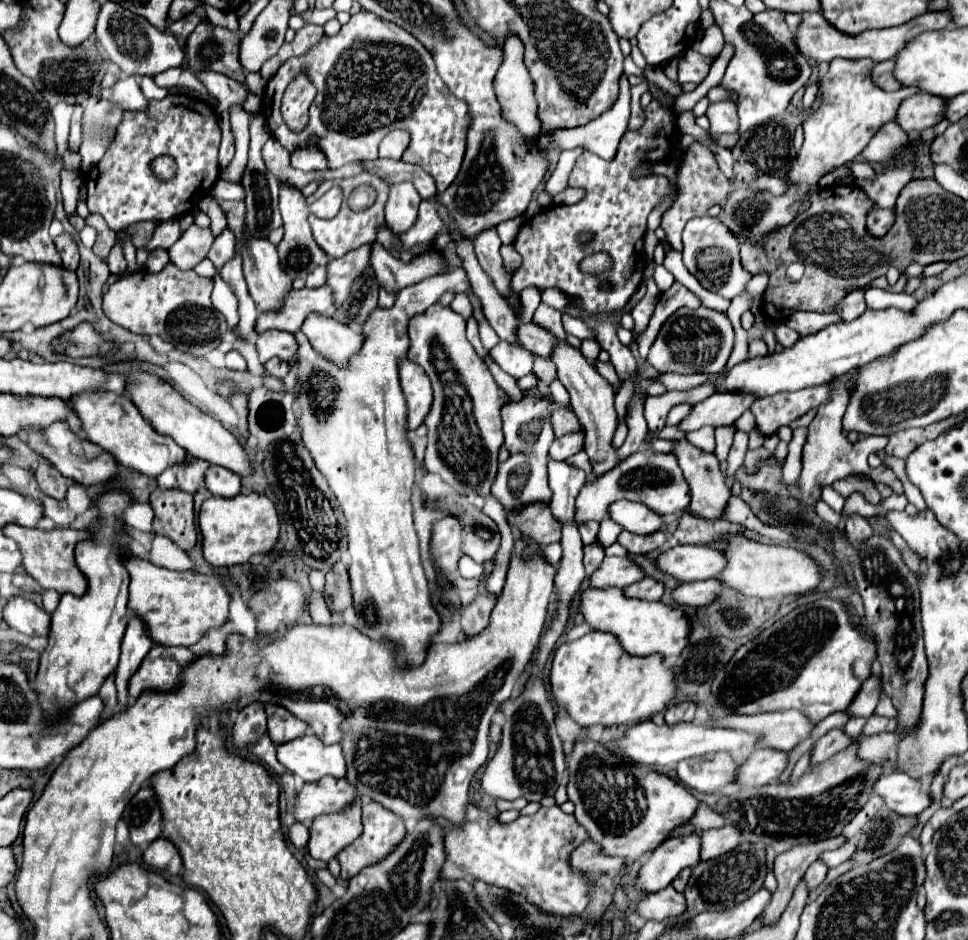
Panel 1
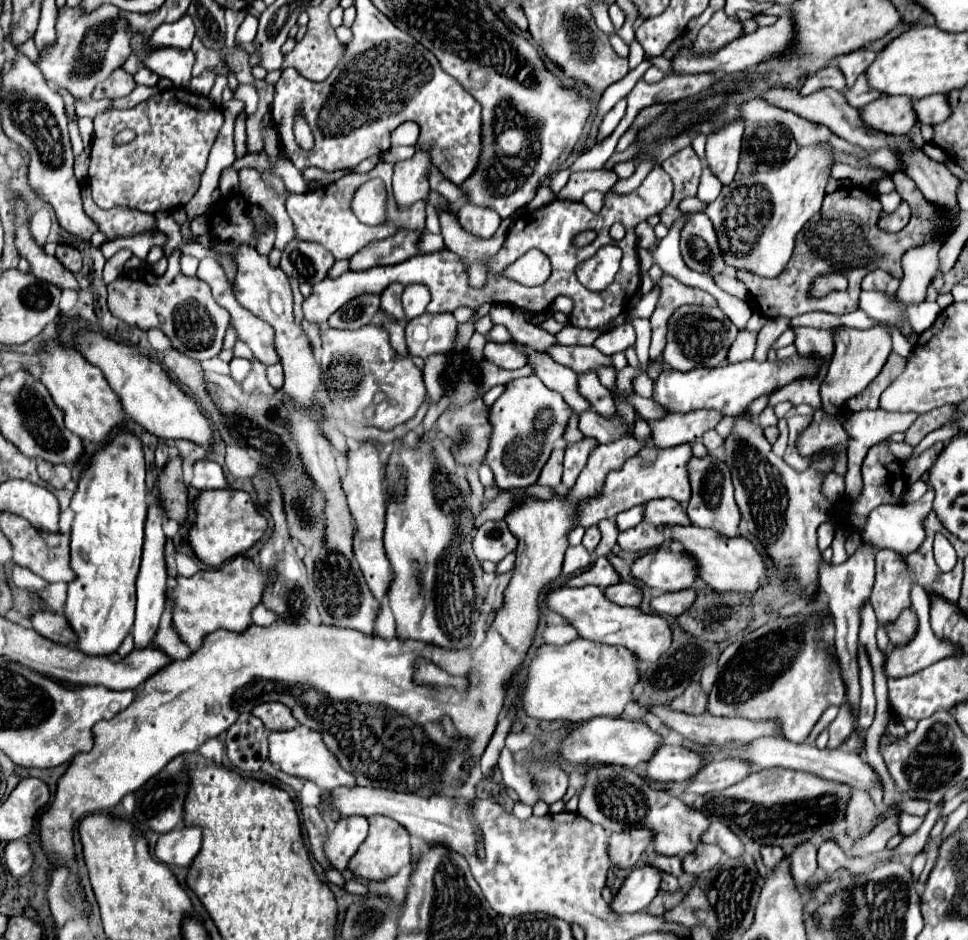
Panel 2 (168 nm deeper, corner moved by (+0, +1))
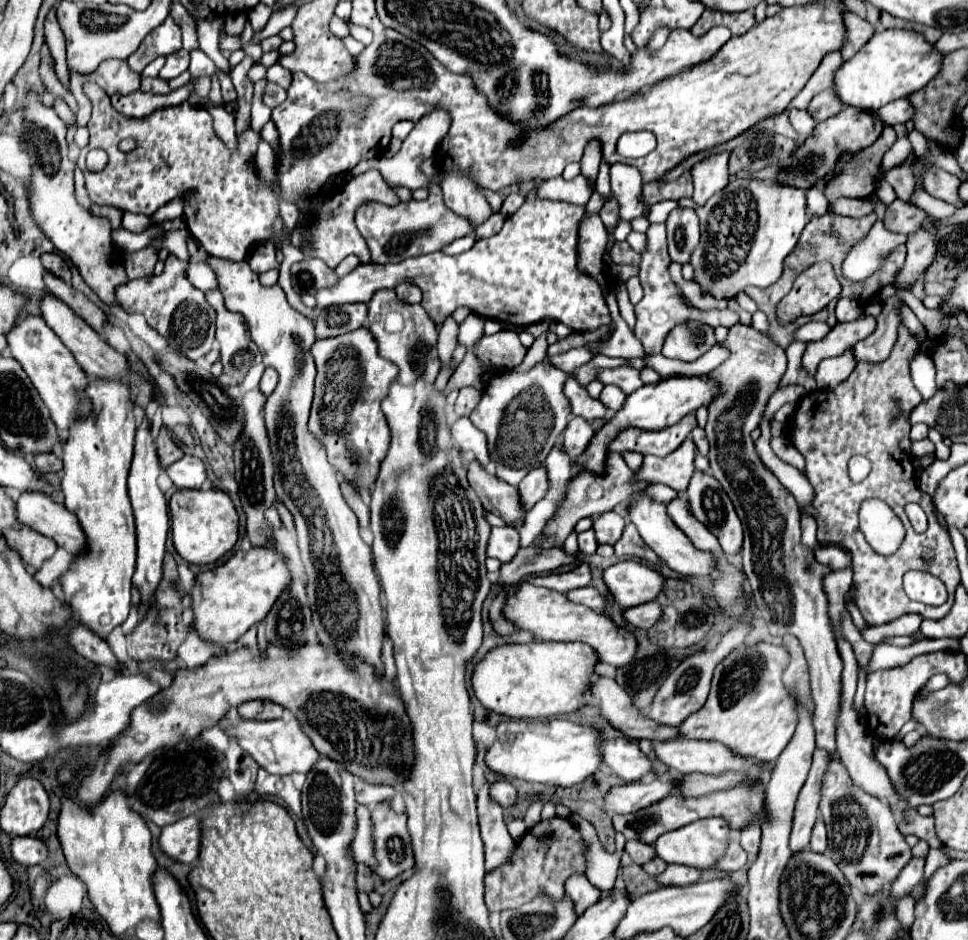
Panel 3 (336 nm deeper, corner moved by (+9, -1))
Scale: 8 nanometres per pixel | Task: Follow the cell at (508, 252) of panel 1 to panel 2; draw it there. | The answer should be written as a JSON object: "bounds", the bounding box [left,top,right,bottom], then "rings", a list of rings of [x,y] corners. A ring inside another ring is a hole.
{"bounds":[507,249,551,287],"rings":[[[537,249],[525,253],[523,257],[519,257],[519,261],[515,261],[513,265],[507,267],[507,277],[527,285],[527,287],[535,287],[541,285],[551,271],[551,263],[543,257],[543,253],[539,253]]]}

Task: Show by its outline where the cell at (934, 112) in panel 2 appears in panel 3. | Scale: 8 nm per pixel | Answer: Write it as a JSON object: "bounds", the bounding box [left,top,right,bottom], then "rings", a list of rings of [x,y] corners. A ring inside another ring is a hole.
{"bounds":[876,99,914,125],"rings":[[[896,99],[894,103],[888,103],[886,107],[876,111],[878,117],[886,123],[886,125],[896,125],[896,123],[906,123],[910,119],[914,119],[914,107],[910,107],[908,99]]]}

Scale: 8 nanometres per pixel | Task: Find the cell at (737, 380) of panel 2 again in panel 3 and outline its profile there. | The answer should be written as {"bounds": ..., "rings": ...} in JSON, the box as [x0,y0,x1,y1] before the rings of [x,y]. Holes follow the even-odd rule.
{"bounds":[576,377,720,473],"rings":[[[668,377],[668,379],[660,379],[658,383],[652,383],[652,385],[642,385],[626,399],[624,407],[618,413],[614,413],[608,419],[608,423],[594,435],[594,439],[588,445],[588,449],[584,451],[584,455],[576,461],[576,467],[588,469],[592,473],[602,473],[604,459],[606,459],[606,445],[618,435],[618,431],[622,431],[626,427],[638,427],[638,429],[650,429],[650,431],[670,427],[670,425],[678,423],[684,415],[694,413],[700,407],[708,407],[716,399],[718,391],[720,391],[718,383],[714,383],[714,379],[710,379],[710,377]]]}

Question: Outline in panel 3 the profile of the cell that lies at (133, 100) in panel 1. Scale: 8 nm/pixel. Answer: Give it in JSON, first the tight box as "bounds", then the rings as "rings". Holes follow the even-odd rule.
{"bounds":[70,59,140,125],"rings":[[[120,59],[102,61],[98,69],[90,75],[72,75],[70,73],[70,89],[78,101],[78,125],[86,125],[92,113],[90,99],[86,99],[86,93],[82,91],[86,83],[98,83],[98,87],[102,87],[108,95],[112,93],[128,95],[140,89],[140,75],[130,71],[128,63]]]}

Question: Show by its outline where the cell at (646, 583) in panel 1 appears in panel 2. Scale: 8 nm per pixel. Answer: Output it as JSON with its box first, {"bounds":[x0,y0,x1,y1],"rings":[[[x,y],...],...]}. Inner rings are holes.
{"bounds":[603,583,641,607],"rings":[[[615,583],[615,585],[609,585],[609,587],[603,589],[603,593],[615,605],[637,607],[641,603],[641,589],[637,589],[631,583]]]}

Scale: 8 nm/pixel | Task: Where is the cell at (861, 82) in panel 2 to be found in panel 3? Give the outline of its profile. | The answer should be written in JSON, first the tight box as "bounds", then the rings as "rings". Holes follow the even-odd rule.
{"bounds":[810,89,846,121],"rings":[[[826,89],[822,93],[818,93],[812,101],[810,101],[810,115],[816,119],[816,121],[824,121],[824,119],[830,119],[834,115],[838,115],[846,105],[838,99],[838,95],[834,95],[834,89]]]}

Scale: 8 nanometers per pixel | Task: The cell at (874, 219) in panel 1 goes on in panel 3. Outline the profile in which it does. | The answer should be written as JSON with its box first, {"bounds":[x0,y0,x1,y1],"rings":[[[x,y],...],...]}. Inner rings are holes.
{"bounds":[884,199,926,233],"rings":[[[894,199],[888,209],[886,209],[886,217],[884,217],[884,227],[888,231],[894,231],[894,233],[912,233],[916,227],[920,227],[920,223],[926,219],[926,211],[910,205],[910,203],[904,203],[900,199]]]}

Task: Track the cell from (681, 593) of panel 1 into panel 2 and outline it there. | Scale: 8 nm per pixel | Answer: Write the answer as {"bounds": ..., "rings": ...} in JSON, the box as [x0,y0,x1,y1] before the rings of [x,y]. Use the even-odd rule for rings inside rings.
{"bounds":[651,589,695,617],"rings":[[[683,589],[683,591],[663,593],[659,597],[653,597],[651,599],[651,609],[653,609],[653,613],[659,613],[663,617],[665,615],[677,617],[691,605],[691,601],[695,601],[695,591],[693,589]]]}

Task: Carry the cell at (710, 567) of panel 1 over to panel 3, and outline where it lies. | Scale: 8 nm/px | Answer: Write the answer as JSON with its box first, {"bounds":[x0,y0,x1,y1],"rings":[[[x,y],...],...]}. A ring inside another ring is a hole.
{"bounds":[604,561,666,609],"rings":[[[620,561],[604,571],[604,581],[616,603],[624,609],[654,601],[666,577],[638,561]]]}

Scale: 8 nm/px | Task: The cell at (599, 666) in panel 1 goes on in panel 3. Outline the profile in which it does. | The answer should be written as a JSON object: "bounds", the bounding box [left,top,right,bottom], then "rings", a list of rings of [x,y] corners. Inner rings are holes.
{"bounds":[472,643,598,719],"rings":[[[526,643],[502,645],[476,665],[472,687],[480,703],[510,719],[548,719],[568,715],[586,705],[586,693],[596,679],[598,655],[584,643]]]}

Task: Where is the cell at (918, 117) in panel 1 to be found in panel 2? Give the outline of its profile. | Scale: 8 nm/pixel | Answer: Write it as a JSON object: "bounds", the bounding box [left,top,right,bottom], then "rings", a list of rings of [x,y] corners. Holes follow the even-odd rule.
{"bounds":[859,97,917,135],"rings":[[[879,97],[859,111],[861,121],[887,135],[905,135],[917,123],[911,115],[911,97]]]}

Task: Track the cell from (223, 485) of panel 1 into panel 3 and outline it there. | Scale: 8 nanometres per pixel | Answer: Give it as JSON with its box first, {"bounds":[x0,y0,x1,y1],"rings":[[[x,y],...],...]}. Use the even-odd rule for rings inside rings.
{"bounds":[166,455,206,489],"rings":[[[184,455],[180,461],[166,469],[168,477],[176,485],[176,489],[200,489],[206,481],[206,467],[198,457]]]}

